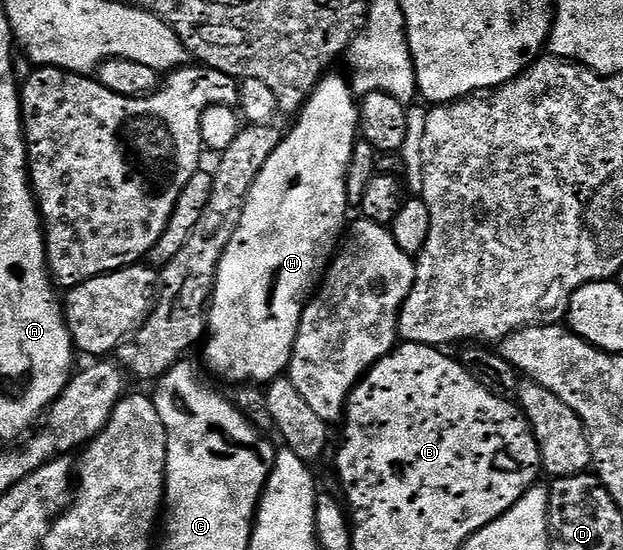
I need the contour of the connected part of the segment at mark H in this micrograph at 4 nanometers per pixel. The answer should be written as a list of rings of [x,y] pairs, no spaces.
[[[329,73],[320,79],[320,83],[309,94],[307,102],[299,111],[298,117],[300,119],[297,120],[296,127],[289,134],[285,133],[283,135],[278,148],[270,156],[270,160],[266,160],[266,164],[262,164],[262,172],[258,172],[258,176],[248,193],[240,226],[234,232],[234,236],[230,236],[230,244],[226,244],[226,250],[222,252],[222,260],[216,269],[216,286],[212,290],[210,305],[206,311],[206,341],[203,343],[203,346],[205,345],[204,362],[218,377],[225,378],[228,382],[236,382],[235,384],[267,384],[273,382],[275,378],[281,377],[287,371],[292,359],[292,349],[296,343],[304,307],[310,295],[317,289],[318,279],[328,263],[332,261],[338,249],[338,243],[345,233],[346,221],[344,222],[344,217],[350,213],[350,207],[346,200],[346,176],[348,175],[352,148],[358,141],[360,112],[357,95],[352,93],[349,79],[347,77],[339,78],[338,75],[331,74]]]

